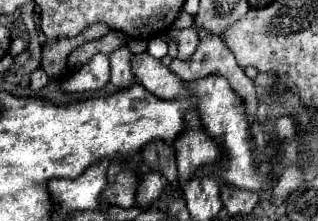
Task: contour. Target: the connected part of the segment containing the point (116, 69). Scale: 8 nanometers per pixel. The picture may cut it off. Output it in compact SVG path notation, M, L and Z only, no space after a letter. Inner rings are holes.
M122 46L110 54L110 82L116 88L124 88L132 82L132 70L128 68L130 56L132 56L132 50L128 46Z

